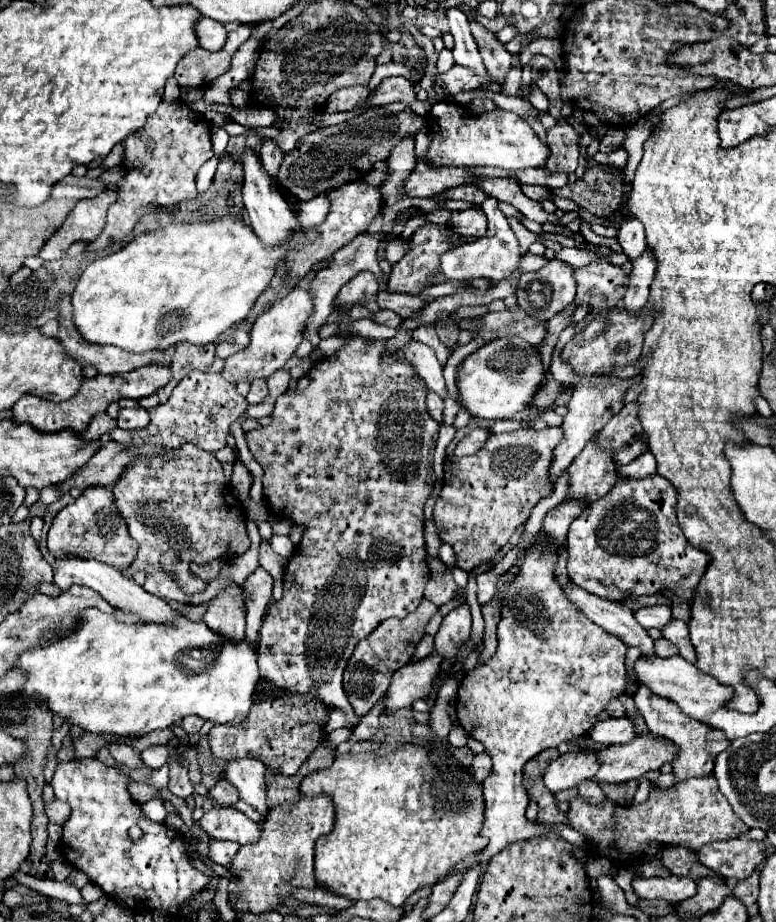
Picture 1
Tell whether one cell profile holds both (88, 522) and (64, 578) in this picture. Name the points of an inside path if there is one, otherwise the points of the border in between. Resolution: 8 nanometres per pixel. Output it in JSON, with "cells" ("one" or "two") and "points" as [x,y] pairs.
{"cells":"two","points":[[57,558],[58,556],[69,554],[83,559],[101,560],[102,562],[111,565],[111,567],[116,567],[117,569],[122,570]]}

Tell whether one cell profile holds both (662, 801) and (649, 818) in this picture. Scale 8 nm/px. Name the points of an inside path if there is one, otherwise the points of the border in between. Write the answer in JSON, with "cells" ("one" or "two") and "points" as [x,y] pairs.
{"cells":"one","points":[[658,810]]}

